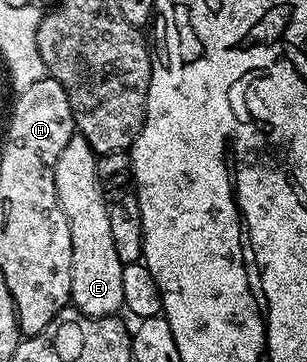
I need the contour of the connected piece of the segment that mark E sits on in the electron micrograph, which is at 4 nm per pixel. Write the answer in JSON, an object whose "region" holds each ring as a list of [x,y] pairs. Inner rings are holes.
{"region":[[[76,134],[71,143],[61,149],[61,157],[57,157],[55,166],[55,188],[61,209],[69,221],[73,261],[71,262],[71,303],[80,315],[88,317],[111,317],[115,310],[124,306],[122,295],[123,262],[117,257],[117,249],[113,245],[113,232],[109,229],[109,203],[103,200],[104,188],[99,182],[97,173],[97,156],[82,135]]]}

